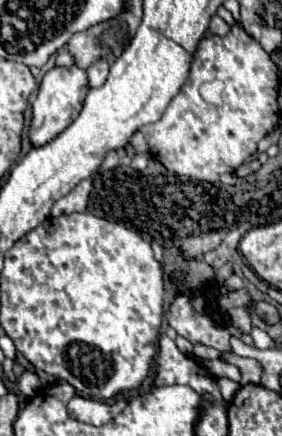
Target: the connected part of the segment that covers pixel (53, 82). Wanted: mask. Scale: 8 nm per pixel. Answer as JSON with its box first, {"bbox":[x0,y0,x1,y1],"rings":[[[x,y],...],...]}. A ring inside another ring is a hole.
{"bbox":[29,66,89,148],"rings":[[[71,66],[71,68],[51,68],[43,76],[41,86],[39,86],[39,94],[33,100],[33,104],[31,104],[33,114],[31,114],[29,140],[31,140],[31,144],[35,148],[47,144],[51,138],[61,134],[79,116],[79,110],[83,106],[83,98],[87,96],[87,90],[89,90],[87,74],[85,74],[85,70],[81,70],[77,66]]]}

